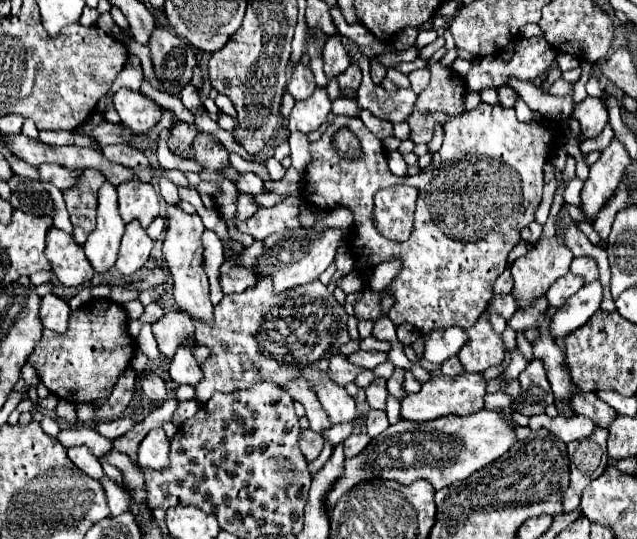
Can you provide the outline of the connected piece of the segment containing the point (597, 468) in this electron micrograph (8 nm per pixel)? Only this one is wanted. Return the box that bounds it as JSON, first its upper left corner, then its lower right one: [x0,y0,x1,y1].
[564,429,608,511]

